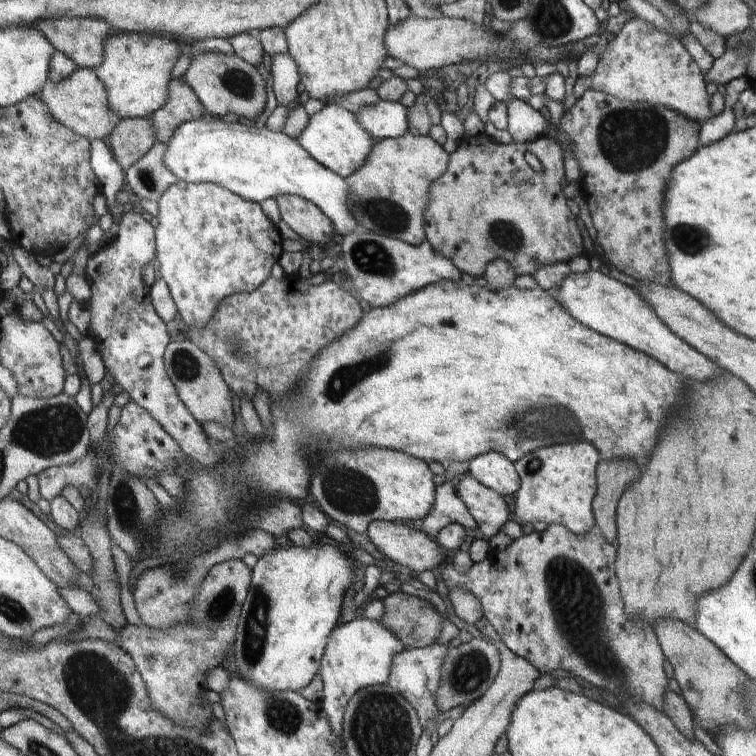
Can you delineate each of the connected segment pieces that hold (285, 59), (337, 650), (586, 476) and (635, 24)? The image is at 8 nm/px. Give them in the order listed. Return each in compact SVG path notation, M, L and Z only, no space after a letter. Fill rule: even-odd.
M282 53L272 57L271 72L278 105L287 108L287 112L290 113L298 107L299 93L296 91L296 85L300 81L298 67L289 53Z
M358 616L353 621L332 629L318 674L323 680L322 708L326 711L339 744L342 743L343 716L350 698L357 690L367 686L386 685L393 658L404 649L402 641L382 621Z
M589 442L542 447L525 454L514 463L521 487L516 493L514 514L522 526L533 522L564 525L570 532L583 535L595 530L592 501L597 491L597 466L602 460Z
M632 18L626 21L621 32L614 36L613 40L610 40L601 56L596 72L592 76L579 76L576 79L574 92L577 99L582 98L587 90L602 91L623 101L668 107L701 125L713 116L710 108L711 96L706 93L704 73L698 68L696 61L688 54L688 51L677 38L656 30L650 23L644 22L642 19Z

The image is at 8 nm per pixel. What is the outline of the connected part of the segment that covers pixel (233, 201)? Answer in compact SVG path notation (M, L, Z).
M178 181L172 186L169 186L164 194L158 200L159 212L154 218L155 226L155 247L156 247L156 269L157 275L162 277L168 285L172 298L177 306L177 312L184 319L188 326L205 327L205 324L213 317L214 311L217 309L218 303L231 294L236 293L251 293L255 291L265 280L270 276L272 266L279 261L280 255L283 253L282 242L283 239L278 233L276 224L264 214L260 203L248 202L241 196L226 190L224 187L218 186L214 183L187 183Z

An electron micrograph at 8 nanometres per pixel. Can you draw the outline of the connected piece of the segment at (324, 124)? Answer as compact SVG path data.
M326 104L319 113L309 117L307 127L296 140L320 164L346 178L366 162L368 153L378 139L359 125L356 113L340 105Z

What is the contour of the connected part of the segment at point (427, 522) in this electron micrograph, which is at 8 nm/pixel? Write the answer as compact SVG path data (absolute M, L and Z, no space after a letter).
M446 478L435 489L435 501L431 511L423 518L422 532L432 538L450 523L460 523L470 530L477 527L477 522L456 489L452 487L450 480Z

